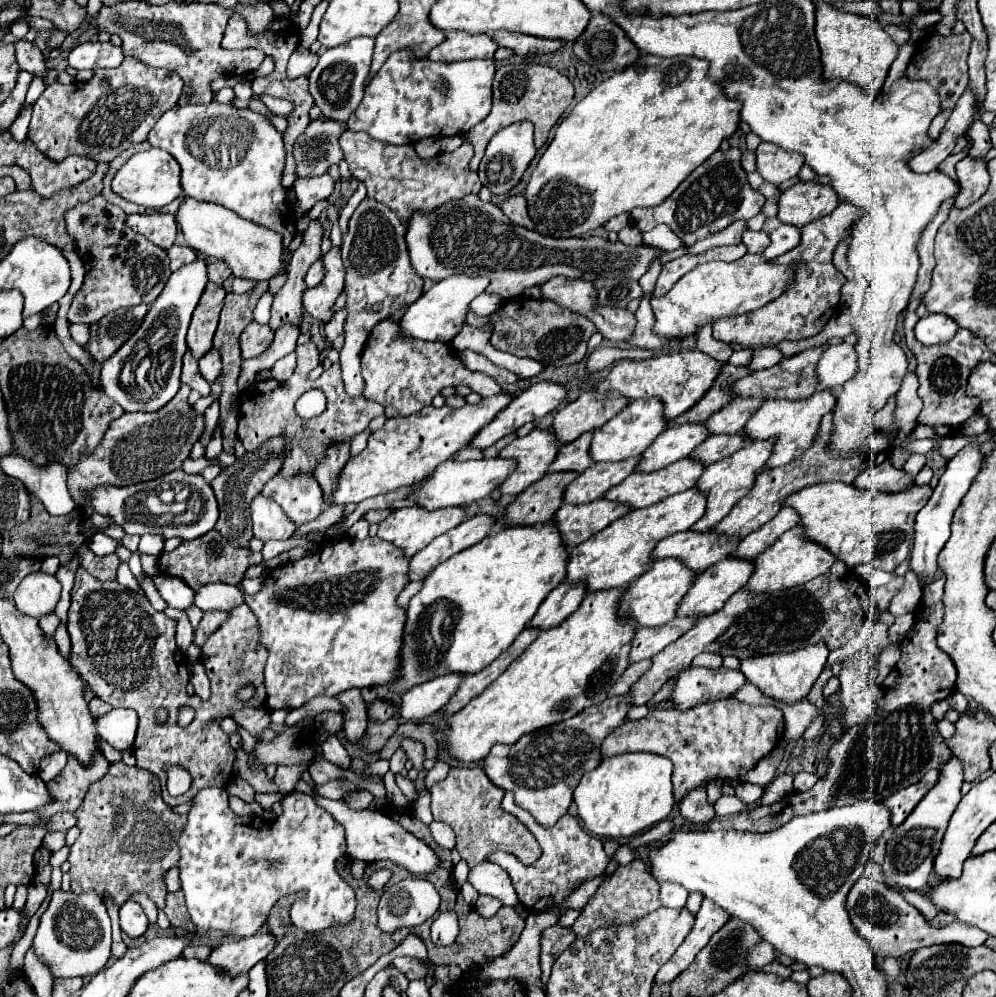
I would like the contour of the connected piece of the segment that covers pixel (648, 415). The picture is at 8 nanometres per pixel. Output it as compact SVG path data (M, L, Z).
M657 398L633 400L627 404L627 408L623 408L607 424L593 432L589 456L593 462L619 462L633 456L641 456L665 428L667 422L663 418L663 406L661 402L657 402Z

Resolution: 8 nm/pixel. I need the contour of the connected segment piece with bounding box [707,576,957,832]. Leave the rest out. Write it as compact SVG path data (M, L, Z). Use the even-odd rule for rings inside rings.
M937 576L937 580L929 584L929 590L925 590L923 598L925 602L929 602L929 606L933 606L933 618L929 618L929 622L917 622L915 618L915 624L899 642L901 658L897 662L897 668L901 670L901 674L905 674L905 682L897 686L897 690L883 688L877 694L877 710L869 718L869 722L853 726L837 742L837 746L829 750L833 766L827 770L825 778L821 778L809 792L793 792L773 806L753 806L737 816L729 816L723 820L715 818L707 824L707 828L773 832L799 814L813 814L835 806L853 804L857 800L881 802L897 790L917 784L927 770L939 768L951 758L951 750L939 736L937 722L929 712L933 702L947 698L949 692L955 690L957 678L957 670L951 658L935 642L937 626L943 620L943 576Z

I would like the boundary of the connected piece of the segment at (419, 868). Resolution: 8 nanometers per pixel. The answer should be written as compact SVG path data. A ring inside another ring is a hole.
M317 796L315 802L325 808L327 812L333 814L333 818L345 826L345 838L347 838L347 854L355 860L363 860L363 862L377 862L377 860L391 860L399 866L403 866L405 870L409 870L411 874L425 874L437 868L437 856L435 852L425 846L425 842L417 840L413 834L409 834L405 828L401 828L397 822L393 822L387 814L381 812L371 812L371 810L349 810L341 800L329 800L323 796Z

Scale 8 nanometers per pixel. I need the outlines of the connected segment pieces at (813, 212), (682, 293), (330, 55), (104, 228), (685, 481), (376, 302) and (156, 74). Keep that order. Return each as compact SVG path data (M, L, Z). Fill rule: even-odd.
M815 180L797 182L789 190L781 192L777 200L777 218L783 224L795 224L801 228L833 212L837 204L839 196L831 186L823 186Z
M745 254L735 262L705 262L679 278L679 282L665 296L651 300L655 314L653 332L667 340L687 338L697 334L705 324L713 324L721 318L739 316L765 306L773 298L781 296L789 282L789 266L769 264L757 254Z
M353 38L353 42L347 42L345 46L327 48L319 56L319 64L309 74L309 92L315 100L315 104L321 108L325 118L347 122L351 112L359 106L359 102L365 94L363 82L369 76L373 46L375 46L373 38Z
M101 194L91 198L89 202L81 202L81 204L73 206L71 210L65 212L67 234L73 240L77 240L77 254L81 256L83 266L85 266L83 286L75 294L71 308L69 308L69 314L67 314L69 322L73 322L73 324L93 324L93 322L101 320L103 316L107 316L109 312L113 312L117 308L127 308L127 306L135 306L135 304L153 304L157 300L157 296L161 294L161 290L165 288L165 282L171 276L167 252L161 250L159 246L153 246L141 234L135 234L125 224L125 216L127 214L119 206L109 204Z
M683 458L683 460L673 462L673 464L669 464L667 468L657 470L657 472L653 472L653 474L637 474L637 472L633 472L633 474L629 474L621 484L609 488L609 490L605 492L605 498L607 498L607 500L613 500L613 502L627 504L631 510L647 508L647 506L651 506L651 504L655 504L655 502L661 502L663 498L667 498L667 496L671 496L671 494L679 494L679 492L685 492L685 490L689 490L691 486L695 486L695 482L697 482L699 476L703 474L703 470L705 470L703 464L699 464L699 462L691 460L691 458Z
M365 198L349 220L349 228L343 238L343 264L347 270L347 322L345 322L345 344L341 348L341 370L345 388L351 396L361 396L363 378L359 370L361 350L367 342L373 326L389 316L403 312L423 292L423 278L413 270L409 262L409 250L405 244L407 226L403 226L387 206Z
M125 58L119 68L95 70L93 78L85 84L75 82L65 86L53 82L51 86L47 86L47 90L39 96L39 100L33 106L33 118L29 124L27 138L55 162L61 162L71 154L79 156L91 154L95 162L111 162L133 144L145 142L155 122L167 110L177 106L181 92L183 92L183 80L177 74L165 68L145 66L135 58ZM85 114L87 114L87 138L93 138L93 146L89 146L89 140L85 142L83 132Z

